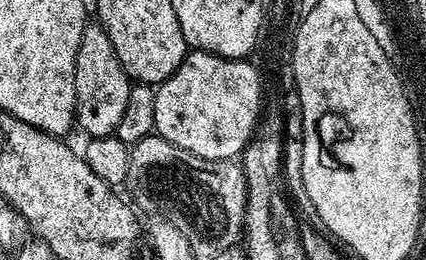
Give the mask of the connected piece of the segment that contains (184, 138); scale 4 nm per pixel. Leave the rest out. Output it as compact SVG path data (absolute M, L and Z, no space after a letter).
M192 50L163 83L155 87L155 129L165 141L202 159L234 160L251 142L261 118L261 99L225 99L215 95L221 61L207 51Z

